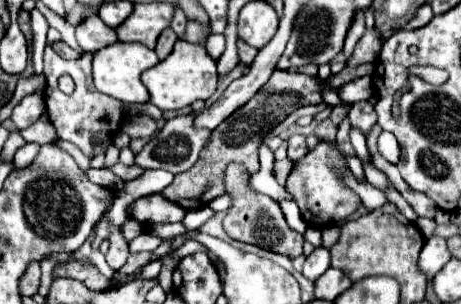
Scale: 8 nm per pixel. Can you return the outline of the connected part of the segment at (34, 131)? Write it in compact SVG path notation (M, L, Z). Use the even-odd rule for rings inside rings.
M37 121L37 123L29 125L27 129L21 131L21 137L23 137L27 143L29 143L29 141L37 141L39 145L57 141L57 133L55 133L53 125L49 125L49 121Z

